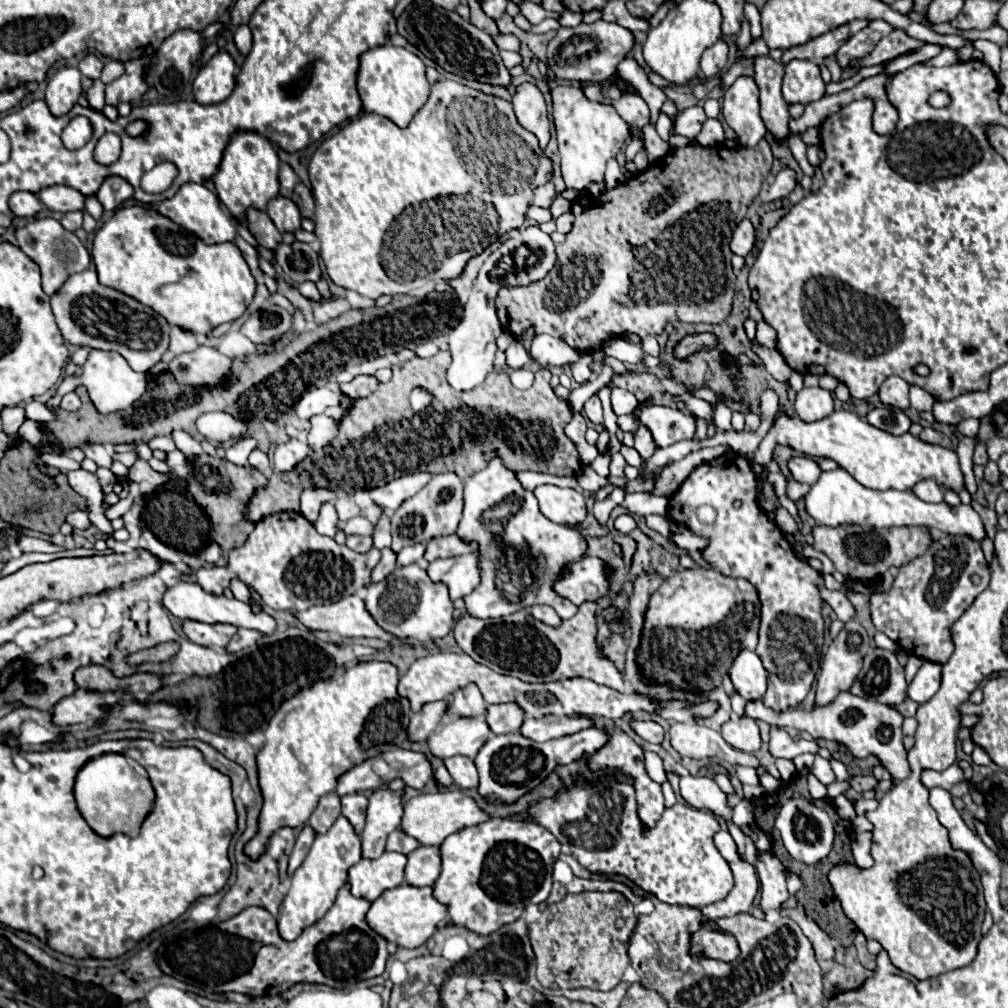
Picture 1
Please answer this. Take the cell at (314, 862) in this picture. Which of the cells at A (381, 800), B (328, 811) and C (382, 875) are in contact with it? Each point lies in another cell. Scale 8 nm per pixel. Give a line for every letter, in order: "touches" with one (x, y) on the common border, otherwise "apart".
A: touches (361, 846)
B: touches (329, 826)
C: touches (350, 867)

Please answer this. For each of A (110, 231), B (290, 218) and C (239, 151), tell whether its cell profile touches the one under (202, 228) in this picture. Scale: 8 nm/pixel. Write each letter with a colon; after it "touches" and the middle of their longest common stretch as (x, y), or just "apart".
A: touches (188, 230)
B: apart
C: touches (223, 207)

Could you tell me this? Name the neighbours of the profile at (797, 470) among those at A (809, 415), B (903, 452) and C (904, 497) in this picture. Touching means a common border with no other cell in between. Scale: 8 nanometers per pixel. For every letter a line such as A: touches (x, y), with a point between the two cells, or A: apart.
A: apart
B: touches (807, 455)
C: touches (818, 478)

